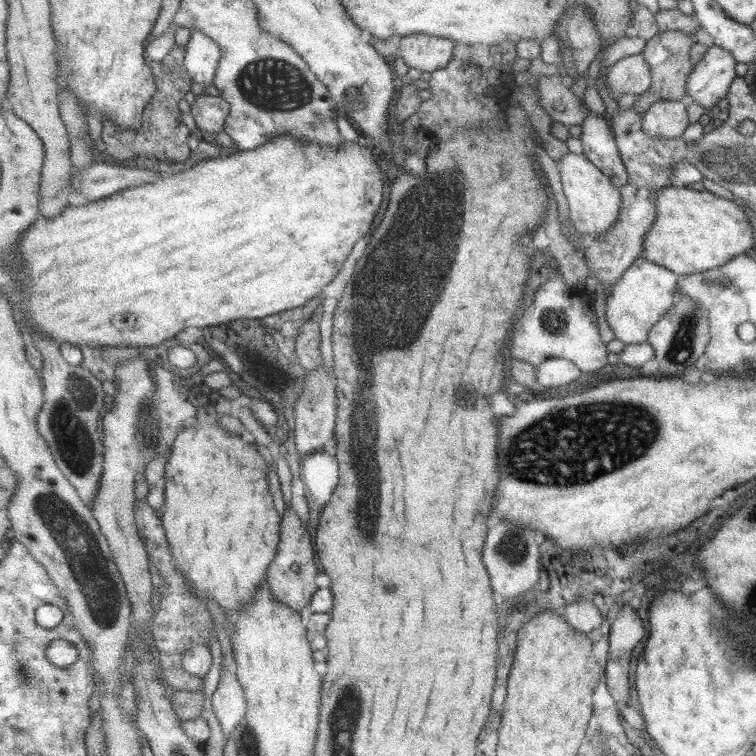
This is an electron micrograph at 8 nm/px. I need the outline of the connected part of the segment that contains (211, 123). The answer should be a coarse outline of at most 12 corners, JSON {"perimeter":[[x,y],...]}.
{"perimeter":[[202,92],[190,112],[206,137],[225,131],[231,103]]}

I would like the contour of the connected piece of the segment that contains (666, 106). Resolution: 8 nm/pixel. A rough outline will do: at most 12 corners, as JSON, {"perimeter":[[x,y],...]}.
{"perimeter":[[659,99],[642,114],[643,132],[675,138],[690,123],[684,100]]}

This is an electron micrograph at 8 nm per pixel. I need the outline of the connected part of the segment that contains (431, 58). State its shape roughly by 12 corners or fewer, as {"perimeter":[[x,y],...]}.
{"perimeter":[[430,34],[402,37],[406,63],[423,73],[445,69],[457,42]]}

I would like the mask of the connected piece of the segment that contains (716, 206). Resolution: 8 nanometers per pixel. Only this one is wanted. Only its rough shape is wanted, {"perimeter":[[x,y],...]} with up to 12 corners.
{"perimeter":[[711,192],[657,193],[640,256],[673,274],[753,246],[742,208]]}

